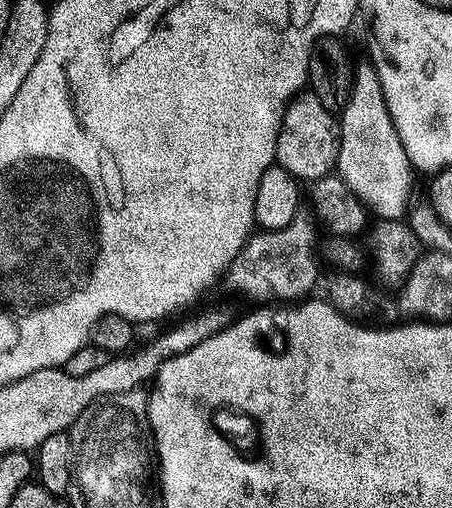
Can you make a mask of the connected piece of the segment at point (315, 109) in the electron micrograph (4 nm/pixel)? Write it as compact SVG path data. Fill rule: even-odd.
M299 93L286 103L274 153L277 165L283 166L291 176L307 184L327 177L338 165L339 133L339 119L328 108L324 108L314 94Z

